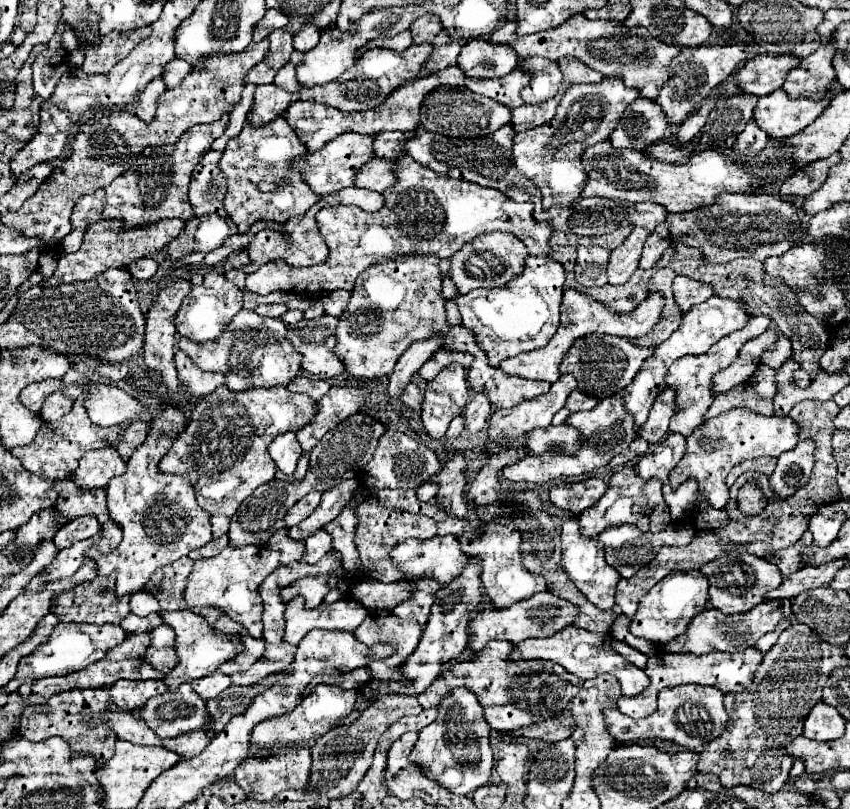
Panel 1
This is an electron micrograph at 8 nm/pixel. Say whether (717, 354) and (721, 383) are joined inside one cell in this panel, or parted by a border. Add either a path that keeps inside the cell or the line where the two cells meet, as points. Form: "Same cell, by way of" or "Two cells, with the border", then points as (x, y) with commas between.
Two cells, with the border (715, 394), (712, 389), (712, 381), (716, 373), (730, 366), (735, 361), (735, 358), (738, 358), (738, 353), (746, 344), (746, 341), (754, 339)

